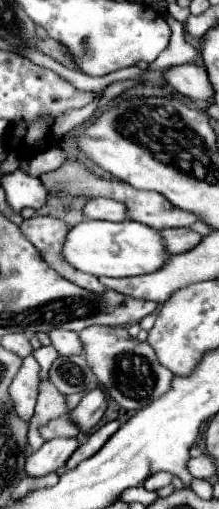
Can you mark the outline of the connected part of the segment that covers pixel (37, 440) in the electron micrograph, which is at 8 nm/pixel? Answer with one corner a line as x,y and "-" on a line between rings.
39,385
39,397
37,397
37,405
35,405
35,415
29,423
31,431
29,431
29,439
31,439
31,447
39,447
43,445
43,439
37,435
37,427
45,425
47,421
59,417
67,413
67,405
65,405
65,395
61,395
55,387
51,385

